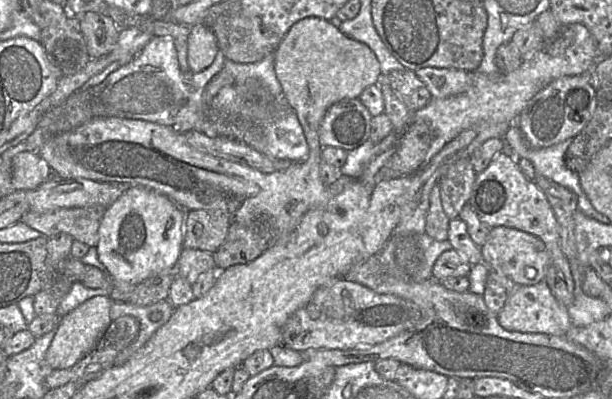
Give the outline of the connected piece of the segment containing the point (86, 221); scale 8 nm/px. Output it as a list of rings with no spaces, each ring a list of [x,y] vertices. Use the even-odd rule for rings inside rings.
[[[102,205],[60,208],[44,213],[26,212],[21,221],[46,237],[67,233],[89,247],[98,244],[99,226],[106,211]]]

